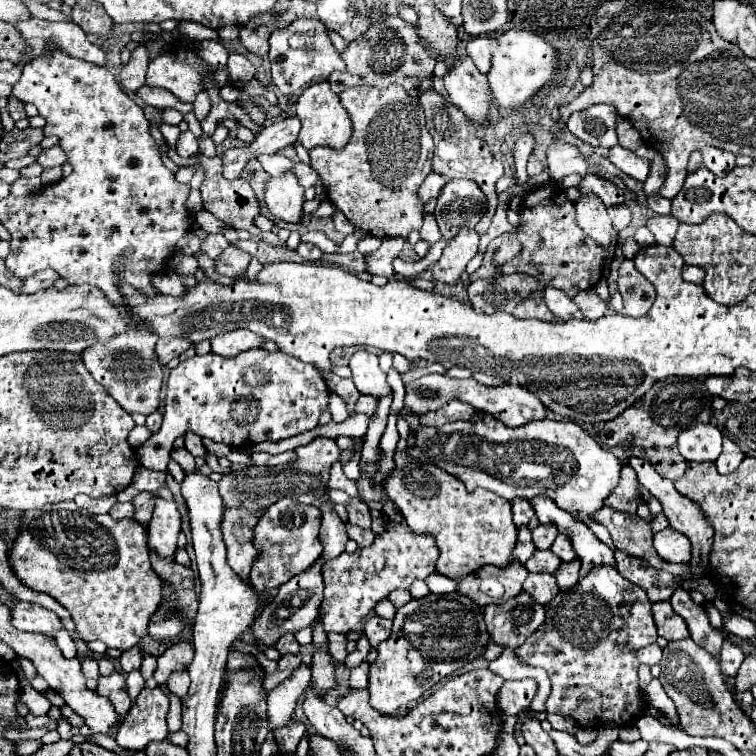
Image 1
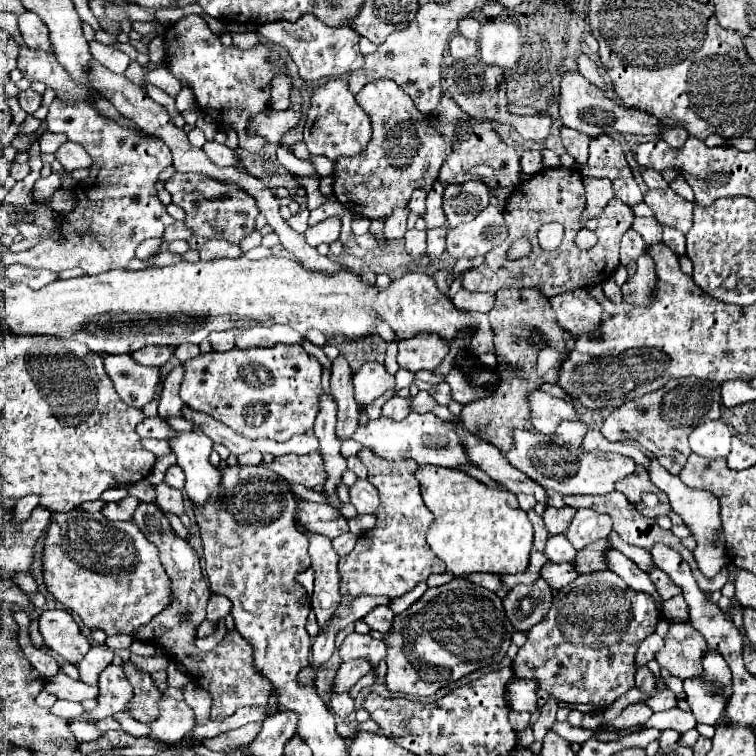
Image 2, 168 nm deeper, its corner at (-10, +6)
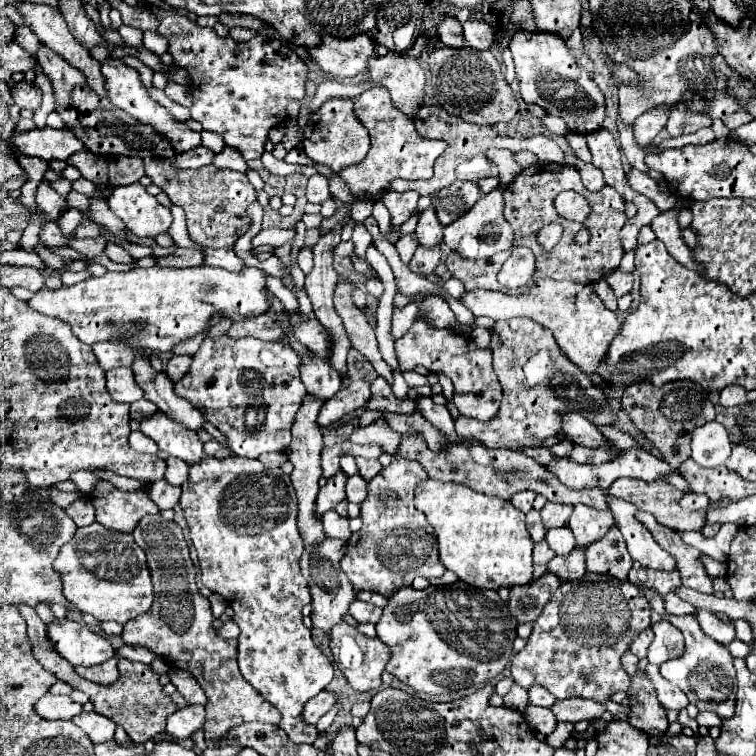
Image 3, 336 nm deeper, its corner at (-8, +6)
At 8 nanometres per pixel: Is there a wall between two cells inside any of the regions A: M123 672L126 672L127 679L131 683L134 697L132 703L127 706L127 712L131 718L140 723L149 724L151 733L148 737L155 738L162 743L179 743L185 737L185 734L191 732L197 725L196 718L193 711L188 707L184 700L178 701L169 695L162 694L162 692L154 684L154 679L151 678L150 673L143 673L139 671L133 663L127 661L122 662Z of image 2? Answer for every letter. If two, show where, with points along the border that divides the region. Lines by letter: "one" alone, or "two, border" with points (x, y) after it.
A: two, border (161, 693), (157, 699), (158, 714), (148, 723)

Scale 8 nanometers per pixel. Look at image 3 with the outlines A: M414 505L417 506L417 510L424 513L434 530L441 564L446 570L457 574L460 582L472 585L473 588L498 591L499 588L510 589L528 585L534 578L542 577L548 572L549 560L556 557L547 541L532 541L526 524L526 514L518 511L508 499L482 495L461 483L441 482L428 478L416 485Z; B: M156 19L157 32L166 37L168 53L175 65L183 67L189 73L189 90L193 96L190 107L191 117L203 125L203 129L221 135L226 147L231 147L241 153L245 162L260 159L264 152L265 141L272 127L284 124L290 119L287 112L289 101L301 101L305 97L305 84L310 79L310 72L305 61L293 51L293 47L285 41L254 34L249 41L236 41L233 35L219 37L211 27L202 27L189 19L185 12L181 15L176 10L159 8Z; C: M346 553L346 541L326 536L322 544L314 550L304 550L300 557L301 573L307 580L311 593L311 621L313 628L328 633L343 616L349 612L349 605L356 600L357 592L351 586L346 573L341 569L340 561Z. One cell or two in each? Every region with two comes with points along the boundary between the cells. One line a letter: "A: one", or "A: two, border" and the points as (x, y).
A: two, border (534, 542), (531, 548), (534, 577)
B: one
C: one

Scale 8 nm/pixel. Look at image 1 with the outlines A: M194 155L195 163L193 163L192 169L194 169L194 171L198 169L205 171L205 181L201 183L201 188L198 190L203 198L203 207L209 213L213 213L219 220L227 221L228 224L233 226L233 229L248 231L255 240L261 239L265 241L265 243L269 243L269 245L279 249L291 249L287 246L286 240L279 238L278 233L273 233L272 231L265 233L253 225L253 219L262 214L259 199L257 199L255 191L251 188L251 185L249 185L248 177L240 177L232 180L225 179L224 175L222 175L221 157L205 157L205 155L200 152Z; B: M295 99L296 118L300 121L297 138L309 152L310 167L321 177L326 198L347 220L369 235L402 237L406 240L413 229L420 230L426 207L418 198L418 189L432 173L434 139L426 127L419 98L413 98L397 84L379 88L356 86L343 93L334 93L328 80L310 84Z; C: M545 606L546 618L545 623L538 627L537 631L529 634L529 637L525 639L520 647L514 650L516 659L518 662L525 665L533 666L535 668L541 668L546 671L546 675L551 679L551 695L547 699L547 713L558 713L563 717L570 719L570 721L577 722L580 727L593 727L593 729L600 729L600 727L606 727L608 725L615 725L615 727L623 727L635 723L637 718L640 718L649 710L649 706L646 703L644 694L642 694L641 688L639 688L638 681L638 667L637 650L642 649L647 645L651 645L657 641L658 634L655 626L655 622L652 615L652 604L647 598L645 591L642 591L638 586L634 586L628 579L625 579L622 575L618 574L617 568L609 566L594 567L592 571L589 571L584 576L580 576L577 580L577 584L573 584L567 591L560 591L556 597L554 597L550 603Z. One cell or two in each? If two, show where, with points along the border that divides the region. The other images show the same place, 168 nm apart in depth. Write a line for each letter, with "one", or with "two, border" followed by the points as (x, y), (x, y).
A: one
B: two, border (340, 94), (339, 100), (351, 121), (351, 138), (340, 150), (316, 147), (308, 151)
C: one

